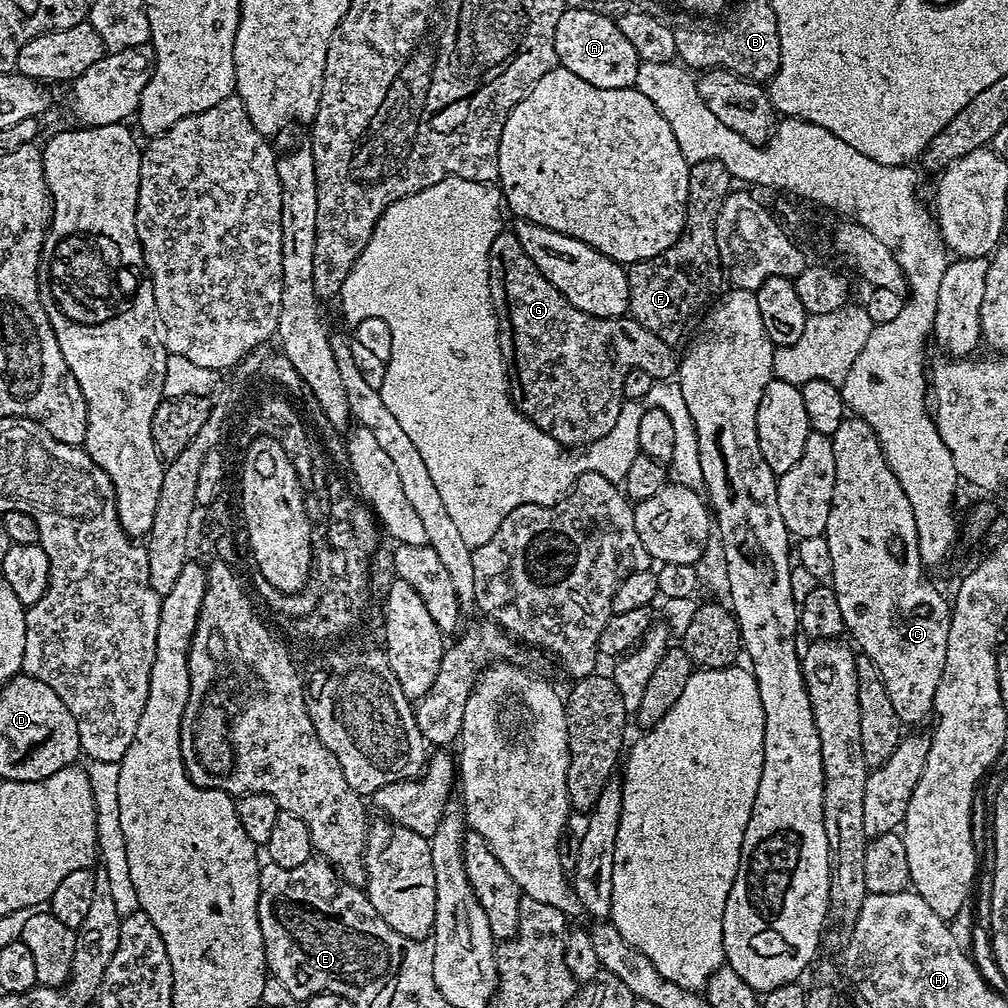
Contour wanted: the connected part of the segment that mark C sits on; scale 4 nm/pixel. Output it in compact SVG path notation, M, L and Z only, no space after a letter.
M849 415L842 420L838 430L834 431L831 437L834 446L834 498L830 506L830 518L826 518L826 530L823 535L828 540L830 550L837 561L856 560L856 584L833 583L831 587L834 594L837 595L847 635L852 635L856 639L857 645L855 644L855 647L866 658L870 658L870 662L874 662L874 666L886 686L886 694L890 694L894 714L898 714L901 725L916 724L919 720L926 719L927 716L929 719L934 694L938 690L938 678L942 678L942 666L946 666L946 634L950 634L950 622L952 621L950 604L946 596L944 600L943 594L924 577L926 569L918 554L918 530L914 526L914 512L910 510L910 502L907 501L906 494L902 494L902 486L898 486L898 478L894 478L894 470L890 470L890 466L882 454L882 446L878 442L874 430L859 416Z

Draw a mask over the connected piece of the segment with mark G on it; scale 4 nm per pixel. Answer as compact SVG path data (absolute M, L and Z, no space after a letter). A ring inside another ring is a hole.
M501 230L498 238L494 238L488 269L492 305L500 321L500 349L504 355L512 401L527 420L557 440L561 449L583 450L592 444L592 436L596 436L596 400L604 400L604 433L611 437L621 405L618 394L623 390L626 374L635 368L653 373L657 381L672 380L677 375L678 356L672 353L675 352L673 345L662 342L658 334L650 334L646 326L634 319L591 316L578 310L578 306L570 303L540 273L538 266L534 266L526 250L522 250L515 231Z

